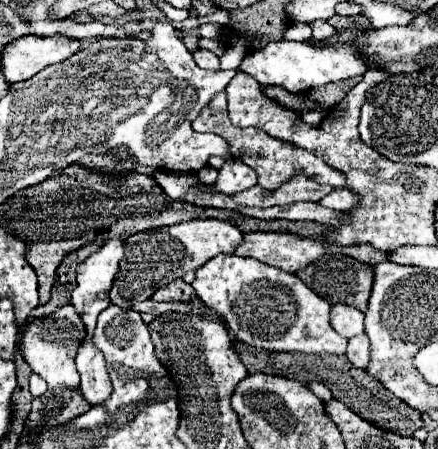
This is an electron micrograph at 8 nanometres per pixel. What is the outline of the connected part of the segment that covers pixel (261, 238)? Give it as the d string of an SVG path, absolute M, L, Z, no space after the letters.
M249 232L245 234L241 246L235 250L237 256L257 258L269 266L281 268L285 272L297 272L309 262L325 254L323 242L301 238L295 234L277 232Z

